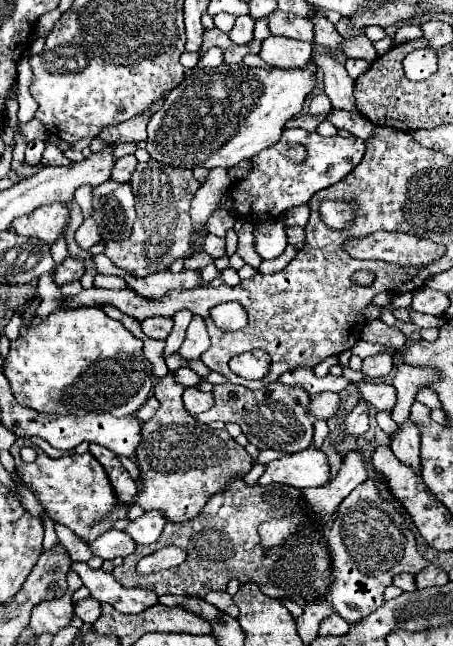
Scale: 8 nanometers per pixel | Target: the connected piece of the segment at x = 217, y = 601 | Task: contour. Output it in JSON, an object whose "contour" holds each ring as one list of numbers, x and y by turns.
{"contour":[[209,592,209,594,205,596,205,600,207,600,209,604,213,604,215,608,221,608,223,612,227,612,227,614,233,616,233,618,239,616,239,608,235,606,235,602,233,602,233,598,231,598,229,592]]}

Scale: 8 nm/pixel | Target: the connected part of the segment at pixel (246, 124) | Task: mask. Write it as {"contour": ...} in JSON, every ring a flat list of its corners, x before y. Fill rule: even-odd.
{"contour":[[221,64,217,68,199,68,185,76,185,80,171,90,159,112,147,124,147,152,157,162,177,168,231,168,241,160,253,158,263,148,277,144,283,134,283,124,297,116,305,96,315,86,315,74,307,68,299,70,263,70,245,64]]}

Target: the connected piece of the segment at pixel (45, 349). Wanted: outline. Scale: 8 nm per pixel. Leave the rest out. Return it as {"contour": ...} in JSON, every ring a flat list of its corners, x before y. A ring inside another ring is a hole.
{"contour":[[75,308,73,312,63,312,57,310,53,314,47,316,47,320,37,320,33,318,33,324,29,330,21,328,21,334,15,342,11,342,11,352,9,352,9,360,5,366,5,376,13,388,13,394,17,398,19,404,33,408,37,412,45,412,45,414,55,414,55,416,63,416,63,414,77,414,77,412,109,412,117,418,133,414,135,410,139,410,145,400,149,398,149,390,151,390,151,378,153,378,153,364,143,356,143,342,139,338,135,338,119,320,109,318,101,308]]}

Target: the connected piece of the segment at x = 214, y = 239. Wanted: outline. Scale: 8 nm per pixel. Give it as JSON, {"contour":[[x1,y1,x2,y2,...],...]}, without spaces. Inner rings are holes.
{"contour":[[207,234,205,236,205,242,203,242,203,250,207,254,211,254,213,258,219,258,225,254,225,240,219,238,219,236,213,236,213,234]]}

